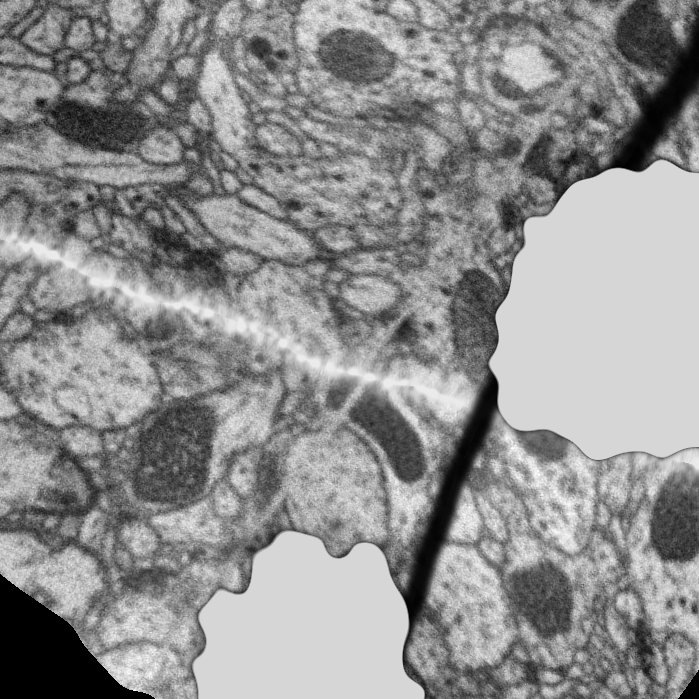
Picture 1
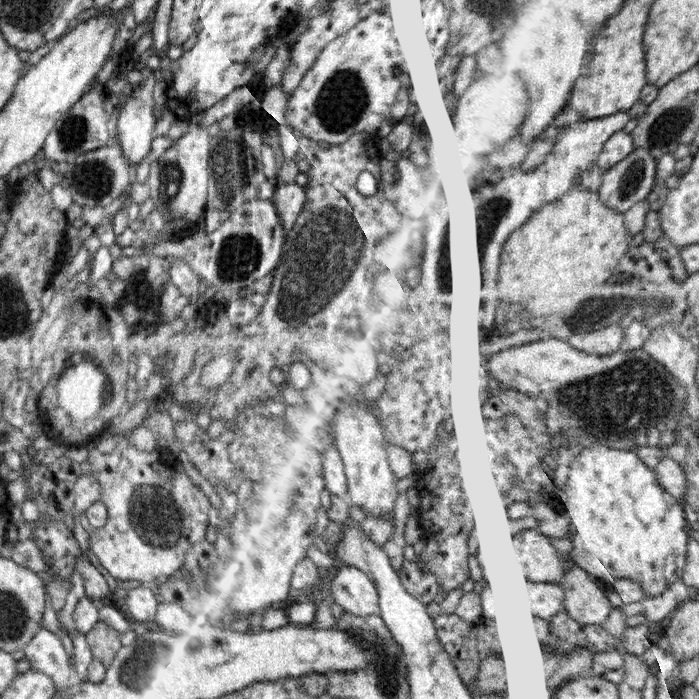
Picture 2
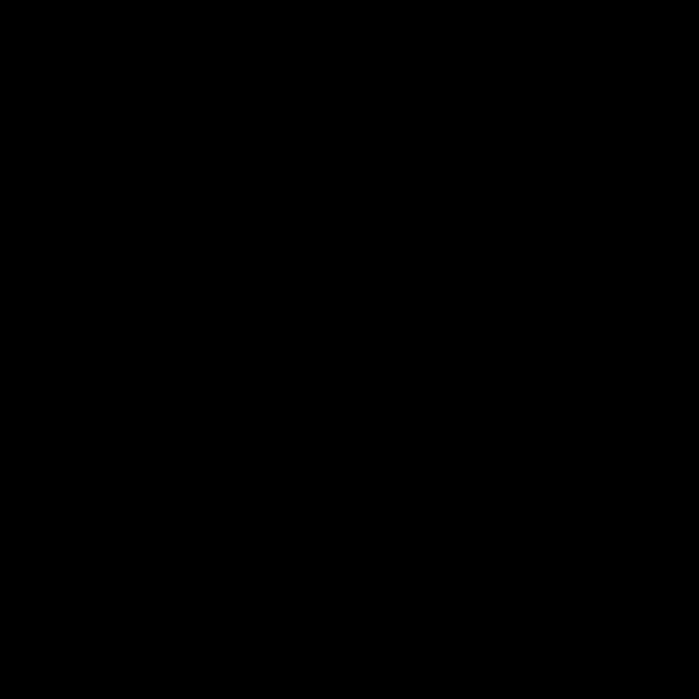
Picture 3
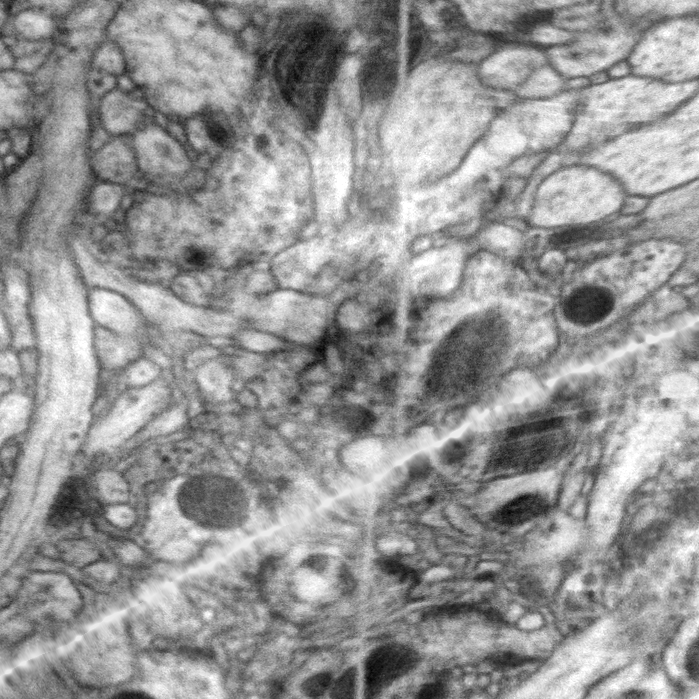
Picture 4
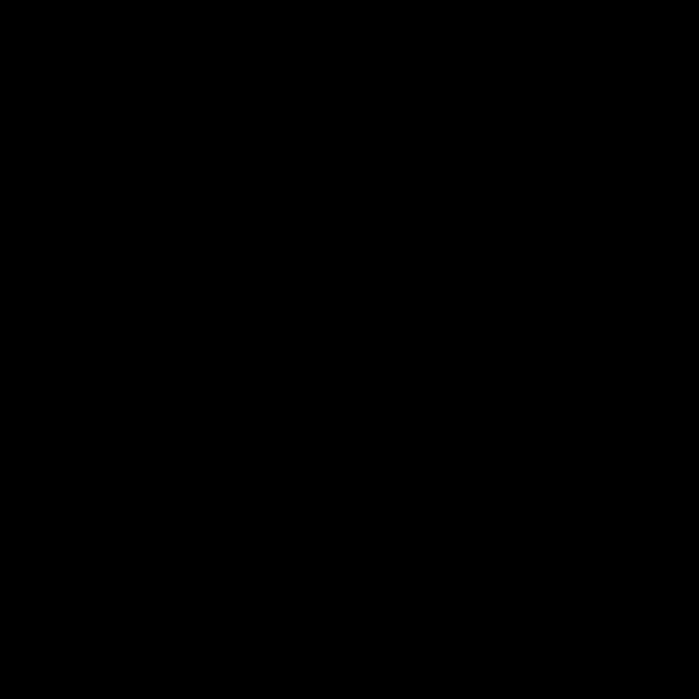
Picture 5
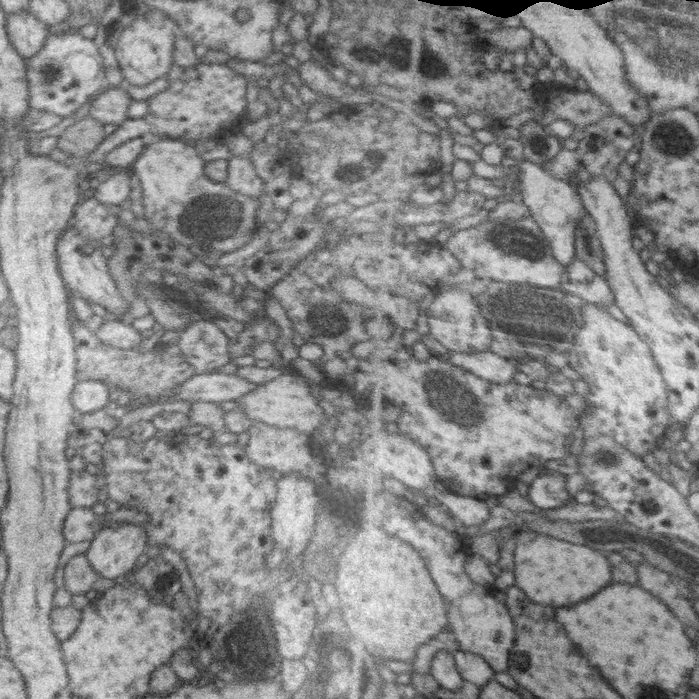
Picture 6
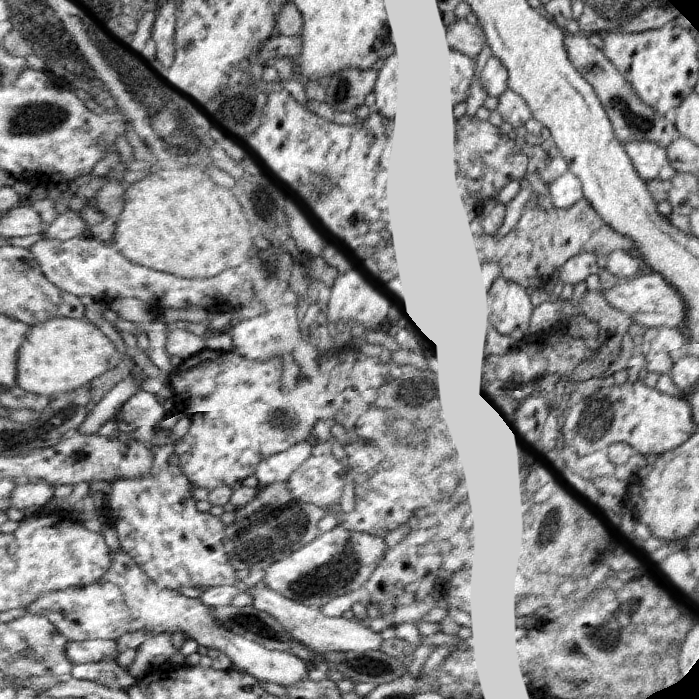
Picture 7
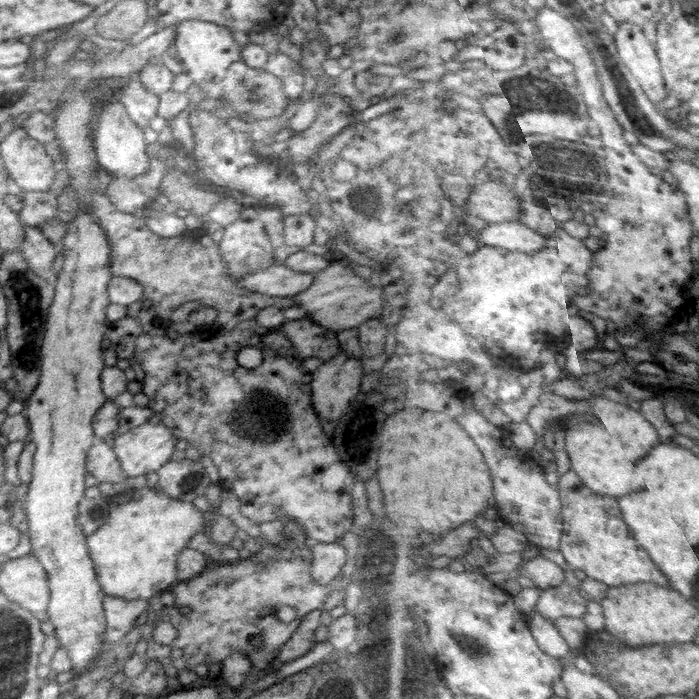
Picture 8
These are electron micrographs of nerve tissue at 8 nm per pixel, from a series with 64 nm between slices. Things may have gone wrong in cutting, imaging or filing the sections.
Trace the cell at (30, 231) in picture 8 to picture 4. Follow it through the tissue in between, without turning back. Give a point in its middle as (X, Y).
(16, 306)

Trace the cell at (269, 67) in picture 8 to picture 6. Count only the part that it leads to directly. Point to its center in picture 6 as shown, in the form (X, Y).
(241, 178)

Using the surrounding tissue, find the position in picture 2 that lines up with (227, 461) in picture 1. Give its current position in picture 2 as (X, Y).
(601, 353)

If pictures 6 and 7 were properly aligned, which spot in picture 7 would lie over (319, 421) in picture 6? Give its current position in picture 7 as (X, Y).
(336, 300)

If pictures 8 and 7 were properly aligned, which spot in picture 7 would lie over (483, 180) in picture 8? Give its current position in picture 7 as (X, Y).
(343, 484)

